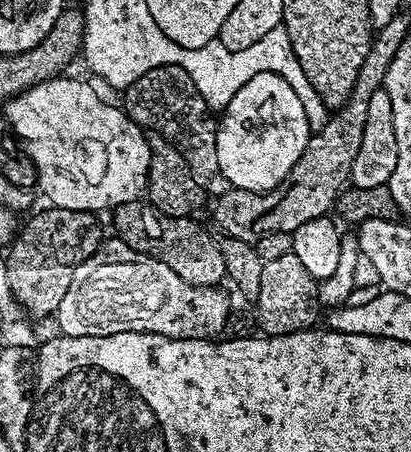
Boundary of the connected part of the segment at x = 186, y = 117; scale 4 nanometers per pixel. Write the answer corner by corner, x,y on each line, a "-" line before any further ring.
166,65
150,70
129,88
123,89
122,96
122,107
134,123
171,141
180,149
187,168
209,197
215,198
228,191
228,179
226,174
222,174
222,166
218,166
217,117
208,118
206,102
184,68

